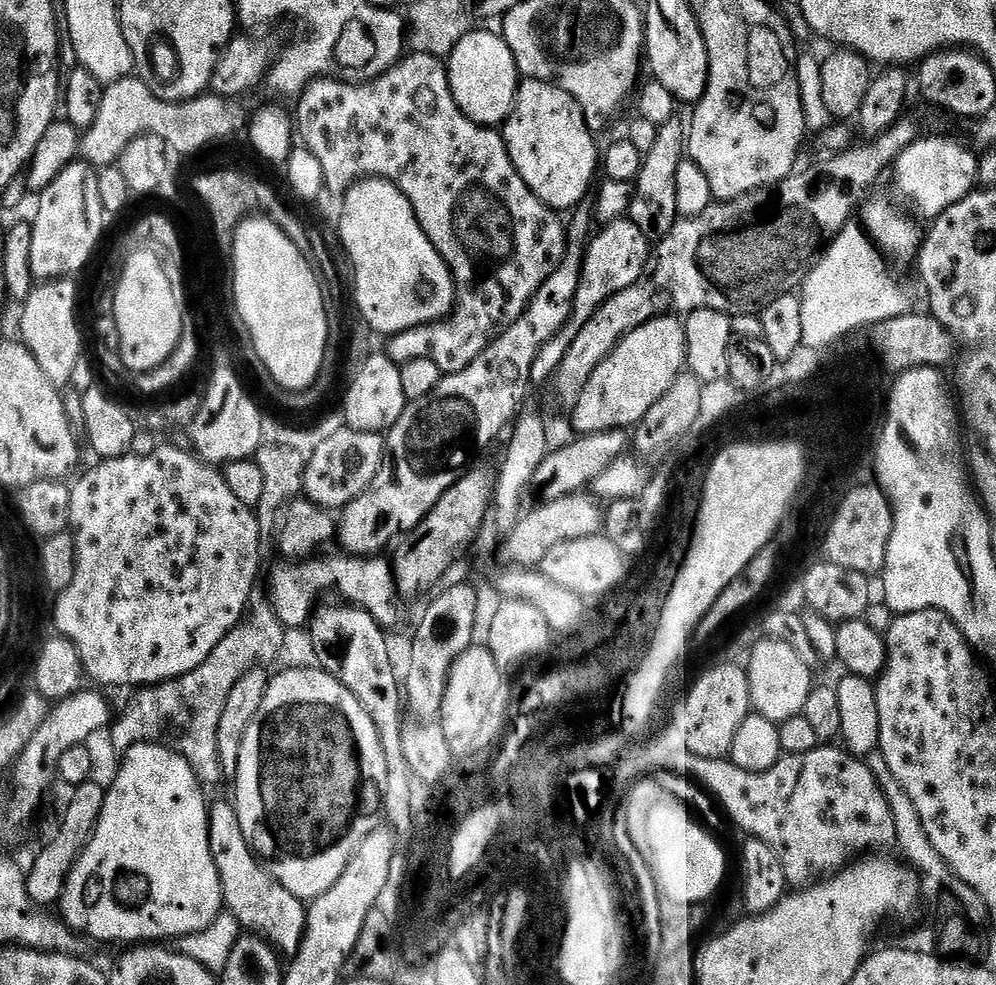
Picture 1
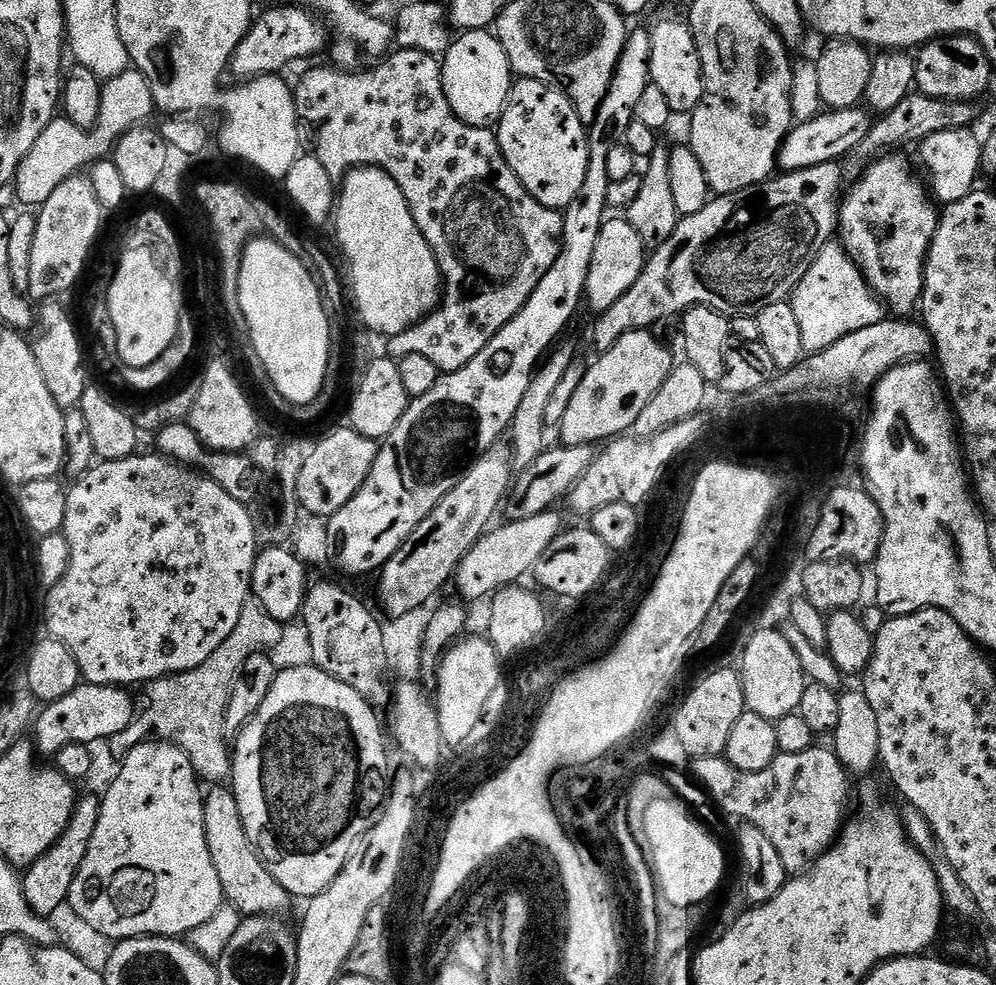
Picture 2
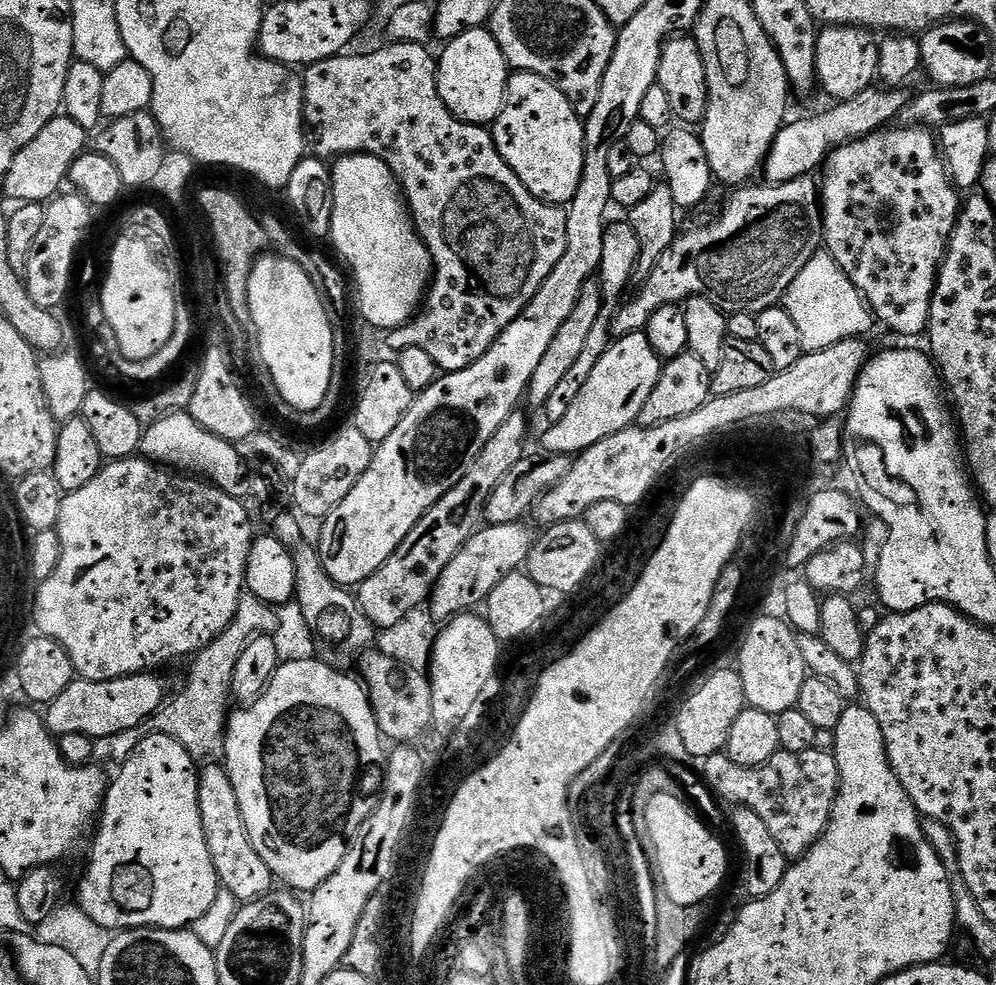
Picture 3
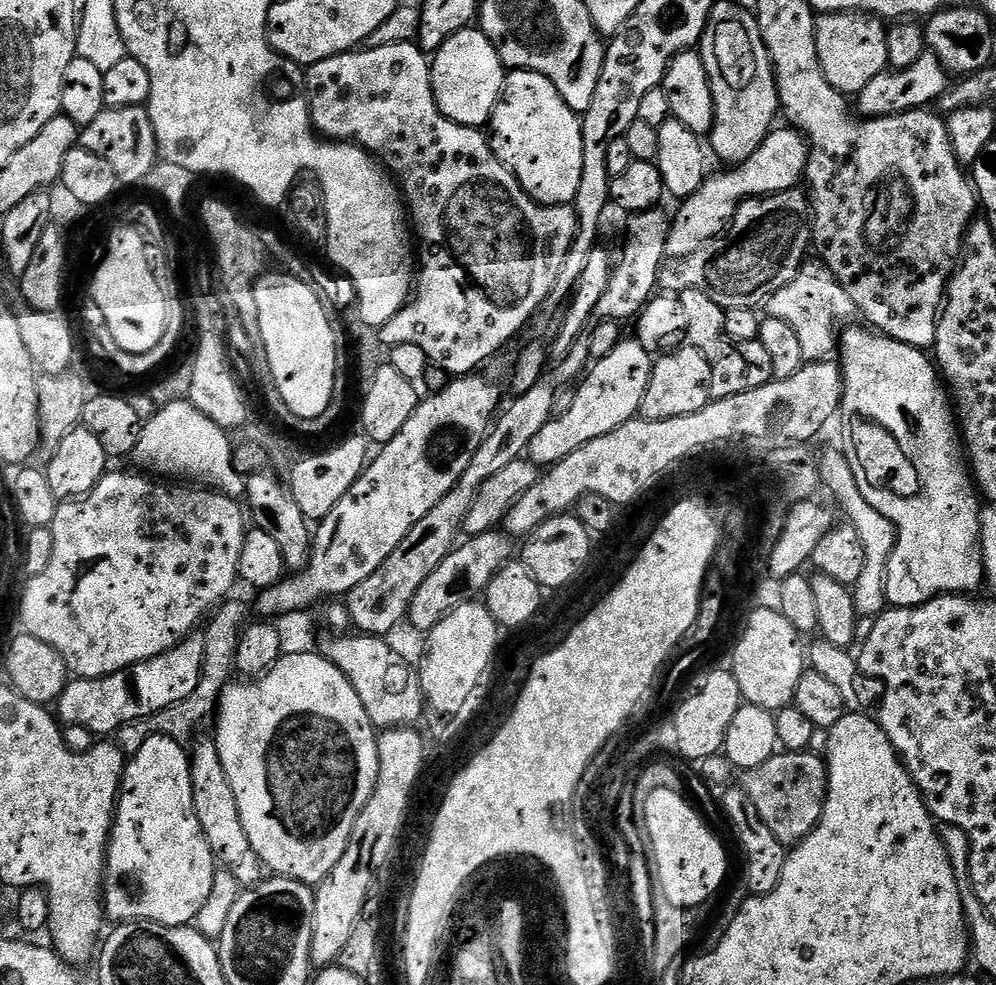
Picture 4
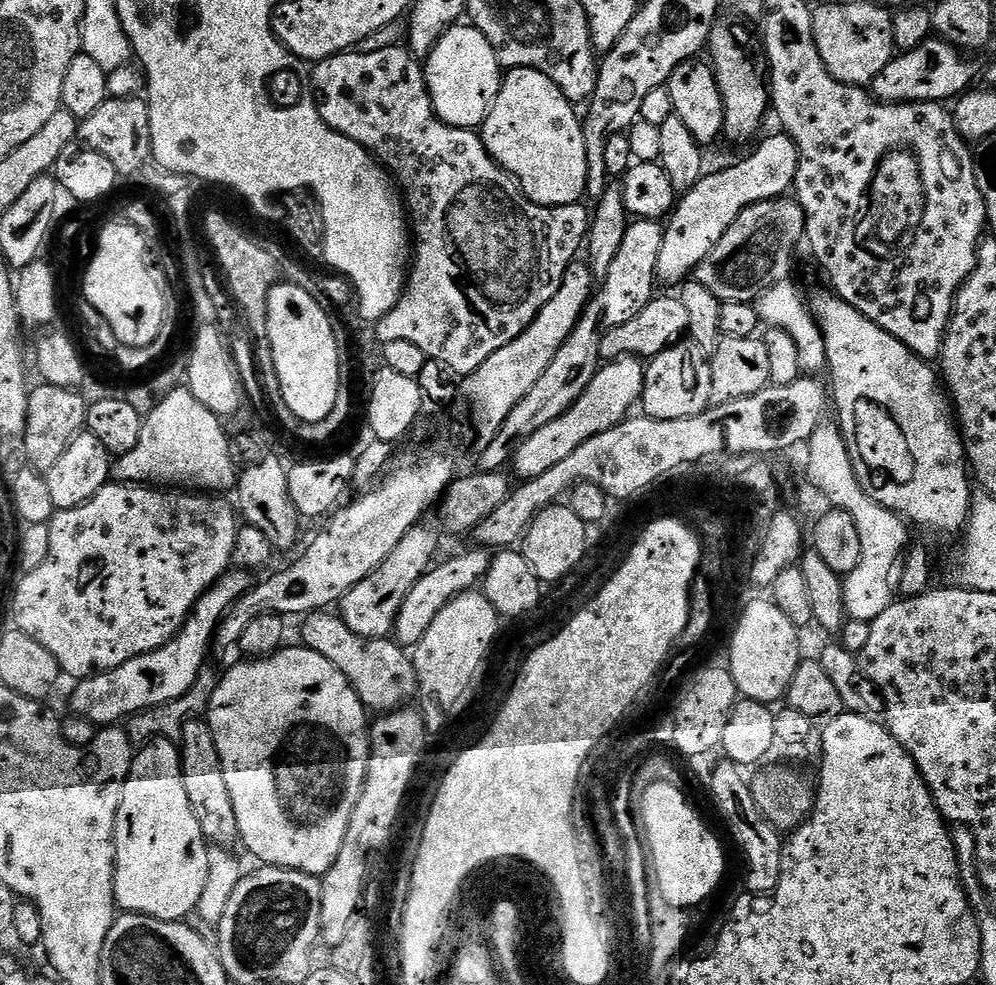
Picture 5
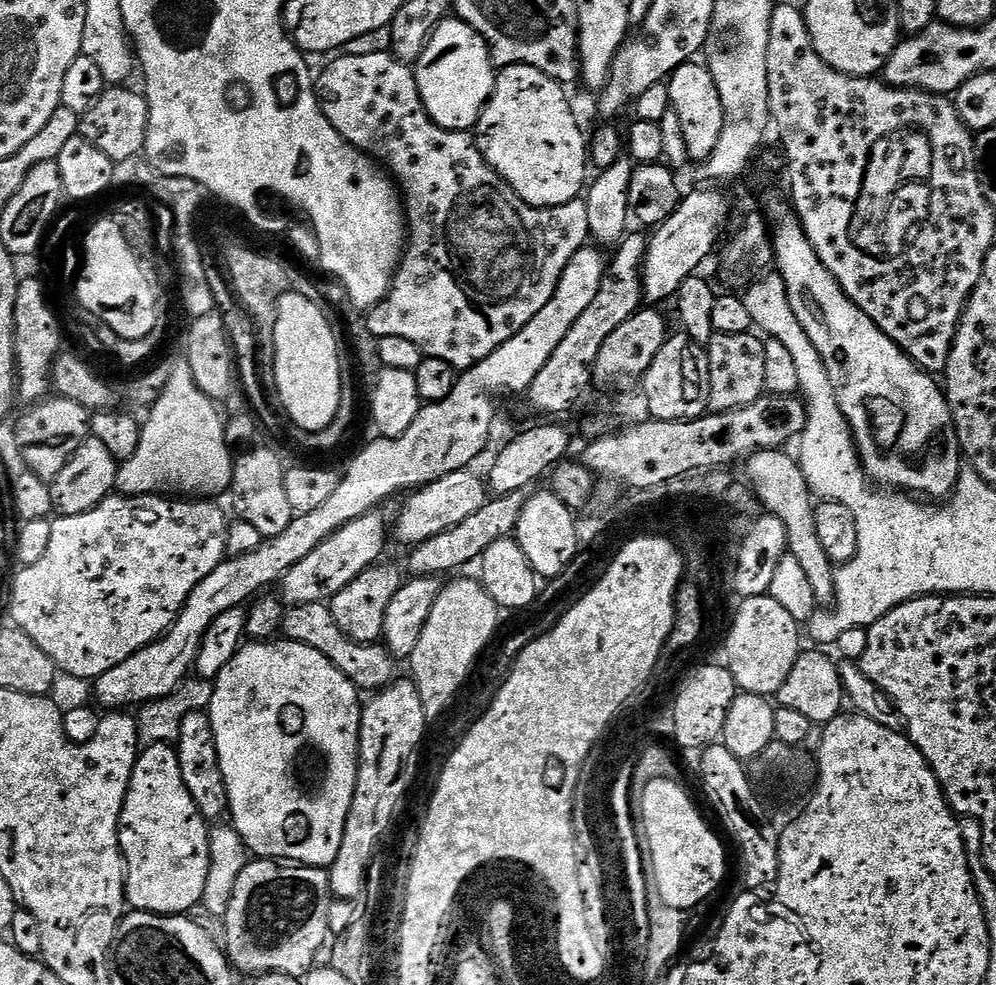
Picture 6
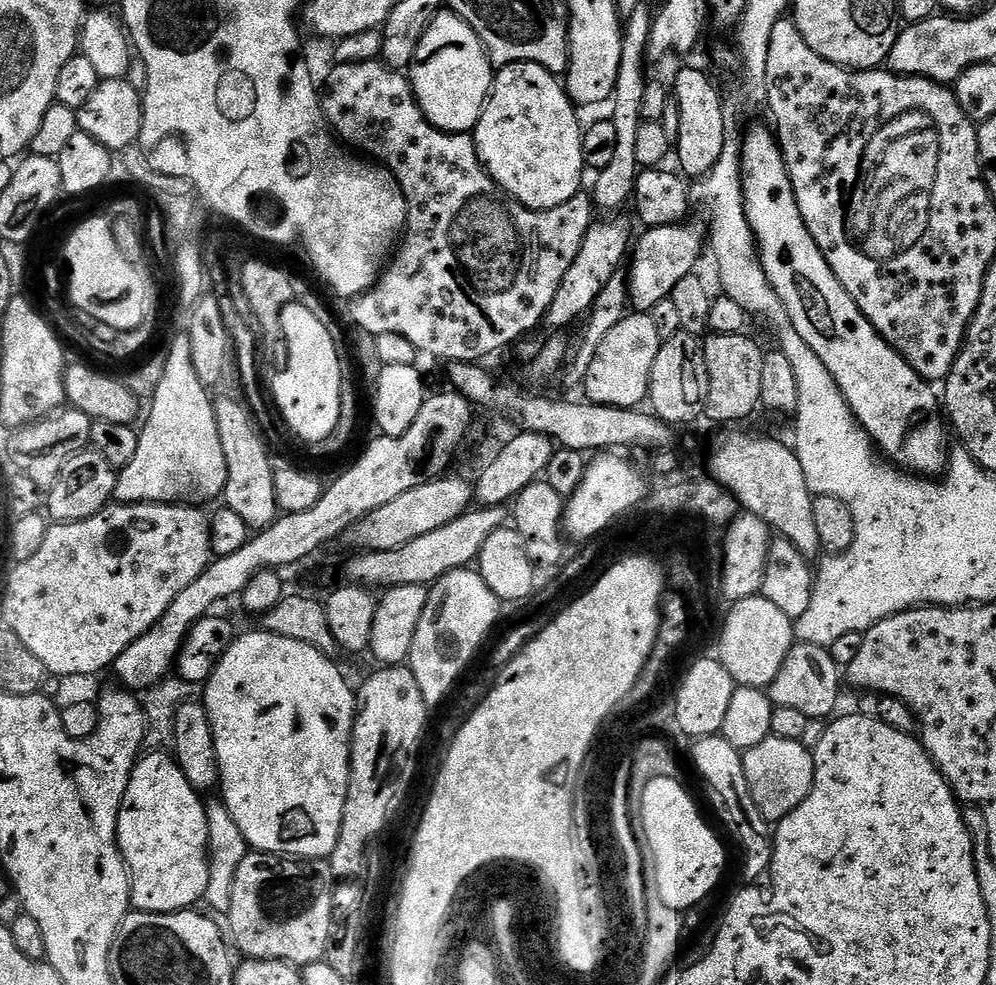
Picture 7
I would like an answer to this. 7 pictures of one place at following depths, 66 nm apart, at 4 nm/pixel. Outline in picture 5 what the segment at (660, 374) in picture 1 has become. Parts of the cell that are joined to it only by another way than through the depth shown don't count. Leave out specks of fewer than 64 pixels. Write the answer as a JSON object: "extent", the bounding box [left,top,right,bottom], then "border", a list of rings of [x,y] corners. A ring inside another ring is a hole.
{"extent":[510,355,645,480],"border":[[[620,355],[605,363],[590,382],[590,386],[586,386],[578,402],[574,402],[574,406],[570,406],[564,416],[554,418],[554,422],[546,422],[542,430],[530,434],[530,438],[518,444],[510,461],[510,468],[517,472],[517,477],[520,480],[538,478],[538,474],[551,470],[553,466],[558,466],[558,462],[570,458],[570,454],[574,454],[574,450],[578,450],[582,442],[624,422],[632,412],[631,408],[635,404],[637,407],[644,394],[645,365],[639,362],[641,363],[635,355]]]}

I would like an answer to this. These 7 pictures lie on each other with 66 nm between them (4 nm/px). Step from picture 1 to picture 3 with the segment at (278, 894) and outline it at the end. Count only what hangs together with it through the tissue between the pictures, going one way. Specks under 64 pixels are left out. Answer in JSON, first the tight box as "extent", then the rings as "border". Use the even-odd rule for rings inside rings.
{"extent":[198,762,274,902],"border":[[[208,762],[199,769],[198,775],[198,814],[202,814],[202,834],[206,834],[206,850],[210,850],[210,862],[214,862],[221,889],[234,894],[238,902],[262,898],[267,892],[273,891],[274,877],[270,866],[266,866],[258,850],[254,850],[254,842],[250,842],[250,834],[242,818],[242,806],[238,806],[238,794],[234,794],[234,782],[230,782],[227,767],[220,762]]]}

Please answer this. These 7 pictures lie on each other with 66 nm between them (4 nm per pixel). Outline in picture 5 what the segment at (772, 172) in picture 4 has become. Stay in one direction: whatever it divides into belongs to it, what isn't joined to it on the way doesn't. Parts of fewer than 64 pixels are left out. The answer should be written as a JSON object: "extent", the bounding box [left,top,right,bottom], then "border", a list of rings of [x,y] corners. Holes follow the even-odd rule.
{"extent":[657,134,799,286],"border":[[[777,134],[777,136],[766,137],[745,160],[740,160],[737,164],[722,169],[721,172],[709,171],[701,176],[693,188],[683,193],[682,202],[677,203],[670,219],[664,224],[662,250],[658,250],[657,281],[661,285],[673,284],[676,286],[689,279],[695,273],[696,267],[706,258],[706,254],[710,254],[710,250],[714,250],[714,246],[718,246],[718,242],[722,242],[722,234],[726,234],[726,230],[730,230],[730,226],[734,226],[734,222],[738,218],[738,214],[742,214],[742,210],[763,200],[778,200],[785,194],[791,193],[798,174],[799,157],[792,139],[783,134]]]}

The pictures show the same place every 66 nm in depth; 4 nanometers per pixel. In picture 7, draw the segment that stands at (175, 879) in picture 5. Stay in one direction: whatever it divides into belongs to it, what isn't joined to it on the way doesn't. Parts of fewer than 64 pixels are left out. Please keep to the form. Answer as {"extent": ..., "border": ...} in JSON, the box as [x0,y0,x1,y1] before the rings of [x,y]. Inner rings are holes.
{"extent":[116,751,208,912],"border":[[[167,751],[148,752],[137,759],[118,814],[116,843],[132,877],[133,909],[183,912],[204,900],[208,885],[206,804]]]}

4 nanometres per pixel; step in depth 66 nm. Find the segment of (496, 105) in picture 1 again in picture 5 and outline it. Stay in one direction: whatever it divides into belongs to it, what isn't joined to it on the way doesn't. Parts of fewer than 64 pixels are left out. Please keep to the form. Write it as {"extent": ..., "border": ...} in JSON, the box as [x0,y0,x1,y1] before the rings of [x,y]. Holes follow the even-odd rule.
{"extent":[422,22,502,129],"border":[[[464,22],[446,30],[422,67],[438,118],[455,128],[479,129],[492,109],[502,79],[498,58],[482,33]]]}

